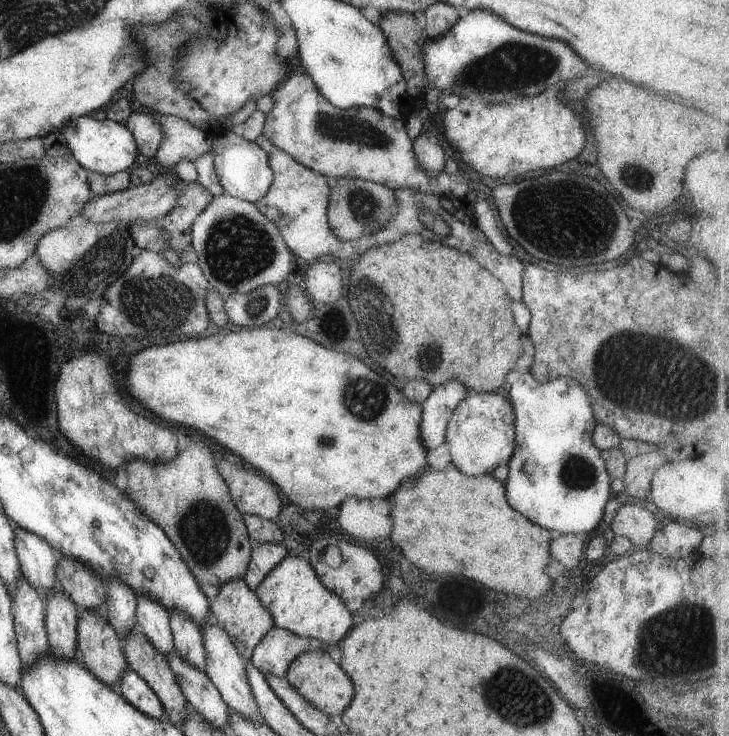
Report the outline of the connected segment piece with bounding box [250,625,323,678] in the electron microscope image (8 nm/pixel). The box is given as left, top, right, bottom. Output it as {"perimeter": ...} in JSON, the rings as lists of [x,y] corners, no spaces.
{"perimeter":[[[273,625],[253,648],[250,661],[261,674],[284,678],[289,663],[308,650],[321,651],[323,643]]]}

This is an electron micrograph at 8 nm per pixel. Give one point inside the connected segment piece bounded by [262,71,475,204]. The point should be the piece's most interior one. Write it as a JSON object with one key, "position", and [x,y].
{"position":[357,142]}

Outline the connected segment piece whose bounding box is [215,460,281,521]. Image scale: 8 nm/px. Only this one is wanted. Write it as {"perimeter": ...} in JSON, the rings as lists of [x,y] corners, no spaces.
{"perimeter":[[[225,460],[216,461],[215,466],[241,516],[253,515],[268,521],[276,520],[281,504],[273,484],[249,472],[247,468],[229,464]]]}

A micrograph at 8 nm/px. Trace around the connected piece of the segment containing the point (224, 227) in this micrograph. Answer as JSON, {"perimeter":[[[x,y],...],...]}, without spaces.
{"perimeter":[[[224,192],[212,195],[211,202],[190,224],[189,235],[191,235],[190,246],[197,256],[197,266],[211,288],[223,298],[233,293],[248,293],[263,285],[282,286],[292,275],[294,263],[290,248],[287,248],[275,223],[269,220],[254,203],[229,196]]]}

